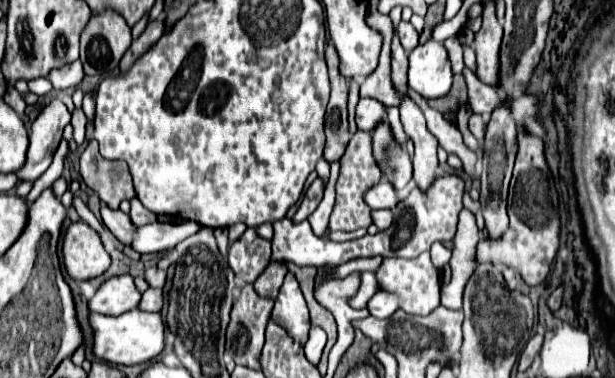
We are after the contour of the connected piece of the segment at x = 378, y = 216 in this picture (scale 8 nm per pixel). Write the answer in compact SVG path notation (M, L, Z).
M371 210L371 218L379 230L385 230L385 226L391 226L393 212L391 210Z

